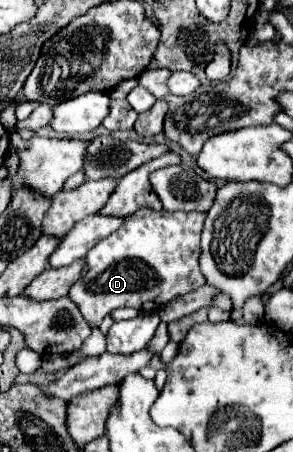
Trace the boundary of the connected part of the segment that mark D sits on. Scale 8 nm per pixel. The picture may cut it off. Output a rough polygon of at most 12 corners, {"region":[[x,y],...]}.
{"region":[[205,212],[129,214],[67,294],[87,324],[203,286]]}

